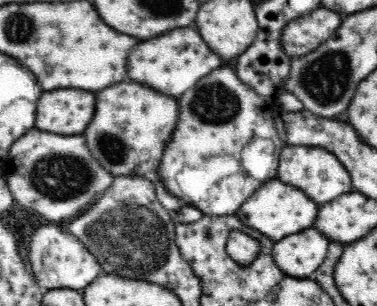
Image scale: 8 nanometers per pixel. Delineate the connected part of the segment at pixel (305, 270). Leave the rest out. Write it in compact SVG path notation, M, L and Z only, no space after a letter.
M307 228L299 234L289 234L273 244L275 264L287 276L307 278L325 260L329 240L315 228Z

